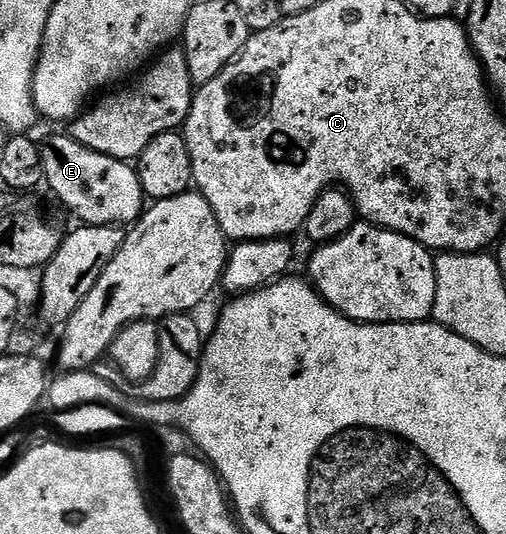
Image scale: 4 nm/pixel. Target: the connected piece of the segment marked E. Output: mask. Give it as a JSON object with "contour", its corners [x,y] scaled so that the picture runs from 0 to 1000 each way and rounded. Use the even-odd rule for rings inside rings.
{"contour":[[[125,249],[109,251],[93,268],[83,268],[81,307],[91,354],[101,354],[117,369],[119,382],[142,393],[162,421],[243,427],[281,408],[287,365],[275,320],[259,303],[184,285],[168,277],[168,270],[152,270],[152,262]]]}

